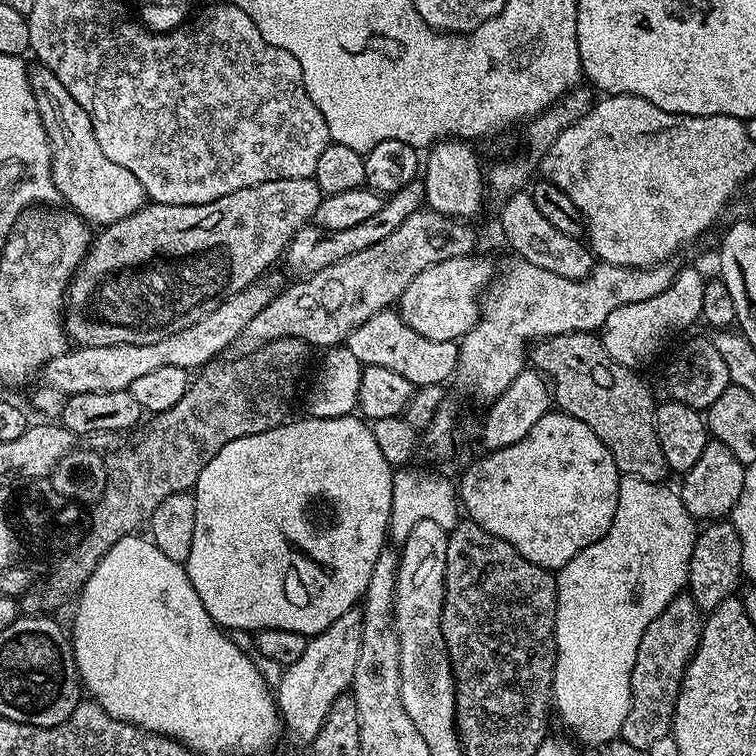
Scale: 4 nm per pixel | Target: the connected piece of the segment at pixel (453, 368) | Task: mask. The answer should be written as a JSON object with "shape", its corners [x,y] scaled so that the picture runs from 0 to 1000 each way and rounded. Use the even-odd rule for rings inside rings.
{"shape":[[[509,410],[484,421],[479,431],[474,431],[462,442],[458,458],[468,474],[474,474],[478,484],[507,484],[511,489],[521,489],[521,495],[532,495],[537,505],[546,511],[562,513],[570,508],[586,509],[604,491],[608,480],[608,458],[604,451],[574,452],[569,447],[558,447],[553,437],[542,437],[537,426],[532,426],[528,411]]]}

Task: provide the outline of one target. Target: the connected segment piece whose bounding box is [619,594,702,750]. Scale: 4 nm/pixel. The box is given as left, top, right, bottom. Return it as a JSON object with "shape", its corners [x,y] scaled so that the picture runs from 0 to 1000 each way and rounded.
{"shape":[[[910,786],[892,790],[881,807],[854,828],[854,839],[849,839],[849,849],[844,849],[844,865],[833,897],[833,944],[828,944],[828,955],[823,955],[819,978],[840,989],[861,992],[877,974],[880,978],[888,970],[897,913],[907,881],[921,862],[927,829],[929,807]]]}

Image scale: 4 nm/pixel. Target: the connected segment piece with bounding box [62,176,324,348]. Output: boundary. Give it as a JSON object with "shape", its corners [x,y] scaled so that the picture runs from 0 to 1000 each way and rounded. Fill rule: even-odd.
{"shape":[[[368,235],[362,241],[347,241],[341,246],[331,246],[320,251],[310,251],[310,257],[299,257],[299,262],[288,262],[283,267],[271,270],[209,270],[192,269],[177,283],[161,288],[156,294],[142,298],[138,307],[126,313],[122,327],[118,328],[104,354],[90,372],[90,389],[85,393],[82,417],[85,437],[90,440],[91,451],[97,456],[112,460],[114,458],[140,458],[142,455],[197,455],[214,452],[214,447],[225,447],[225,442],[235,442],[235,437],[246,437],[257,431],[257,426],[267,426],[272,415],[288,410],[294,399],[299,399],[310,389],[315,389],[332,376],[340,374],[344,365],[365,343],[377,337],[381,323],[402,300],[411,298],[418,288],[418,279],[426,267],[429,255],[425,254],[417,237],[405,235]]]}

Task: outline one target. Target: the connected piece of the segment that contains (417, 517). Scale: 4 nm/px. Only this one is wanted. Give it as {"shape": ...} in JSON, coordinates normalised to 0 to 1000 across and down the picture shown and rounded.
{"shape":[[[529,616],[519,627],[513,706],[517,718],[524,722],[533,722],[537,712],[542,712],[542,705],[548,702],[548,696],[553,696],[553,690],[579,690],[579,696],[597,701],[611,687],[604,642],[599,636],[597,640],[582,624],[570,624],[566,619],[550,618]]]}

